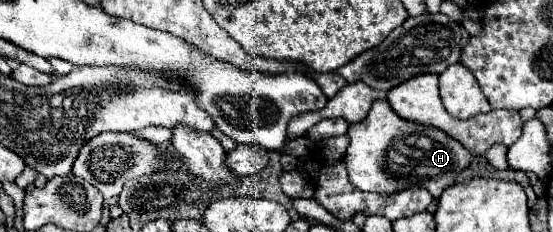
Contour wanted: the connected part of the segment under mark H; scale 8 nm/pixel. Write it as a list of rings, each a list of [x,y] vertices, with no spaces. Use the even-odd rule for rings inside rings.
[[[386,100],[374,102],[366,120],[352,124],[346,134],[350,144],[344,164],[350,182],[362,192],[378,192],[388,196],[412,186],[420,186],[438,198],[444,188],[456,182],[458,174],[466,170],[472,160],[470,152],[466,152],[460,142],[448,138],[440,130],[412,124],[396,116]]]

